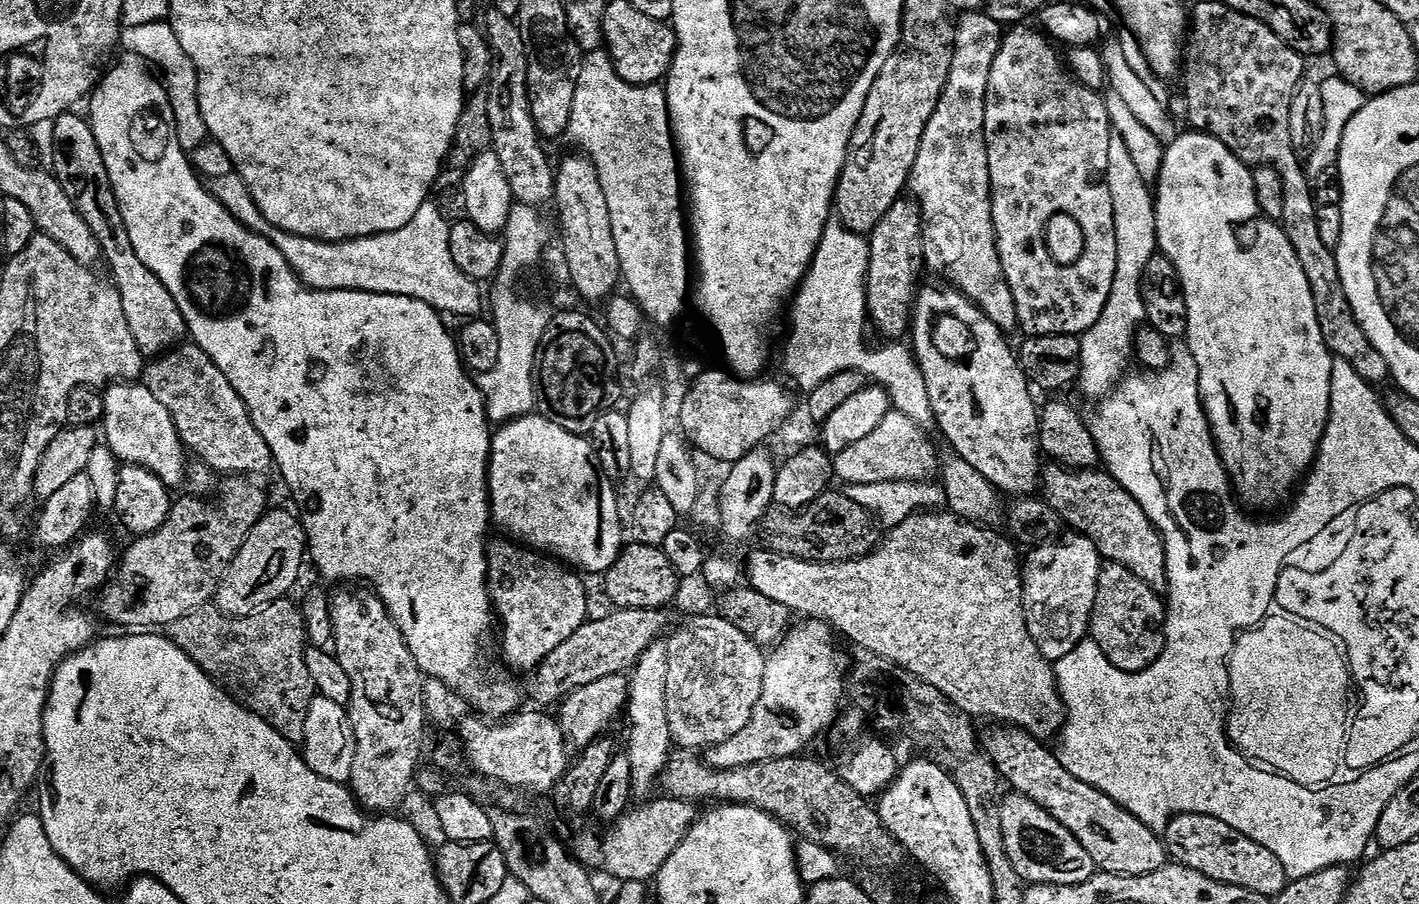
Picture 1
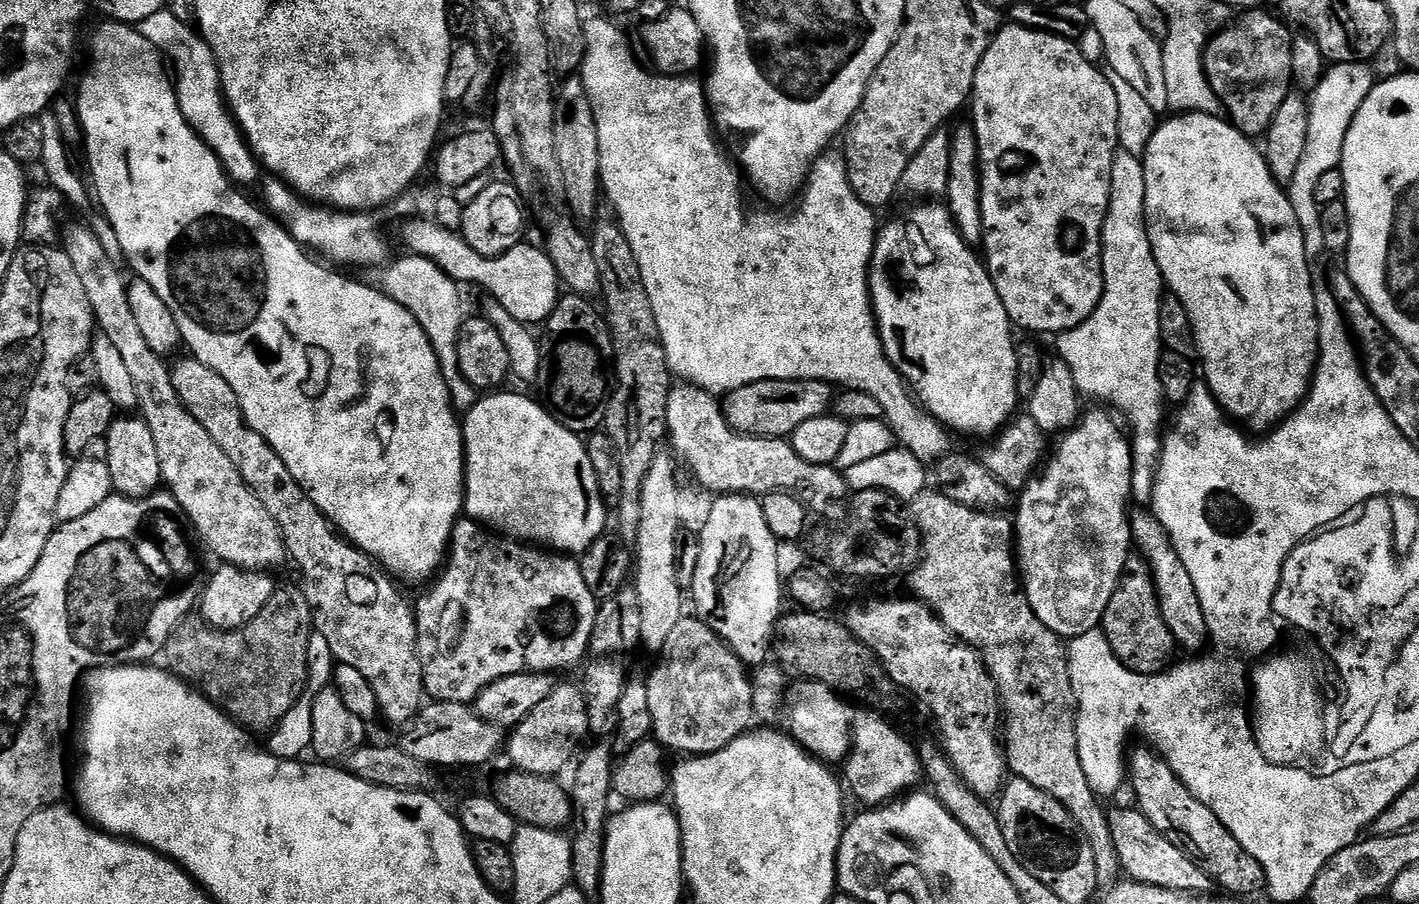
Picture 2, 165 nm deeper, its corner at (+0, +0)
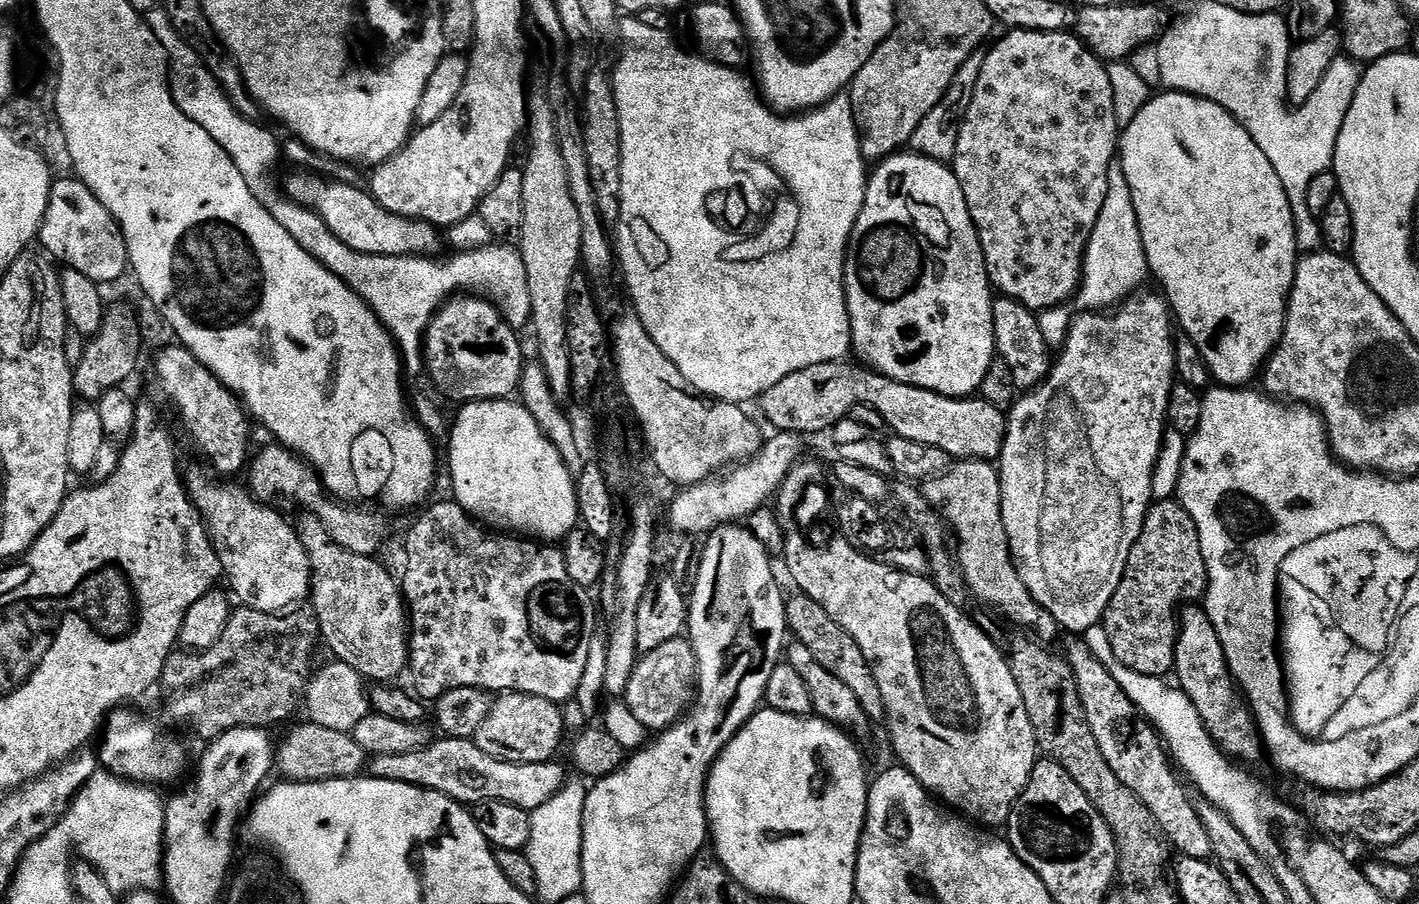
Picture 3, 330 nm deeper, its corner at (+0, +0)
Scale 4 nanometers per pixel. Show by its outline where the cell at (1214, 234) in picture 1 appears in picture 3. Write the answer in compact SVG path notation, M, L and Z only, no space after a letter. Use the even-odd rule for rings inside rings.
M1161 91L1161 96L1153 95L1138 110L1134 122L1123 125L1118 141L1118 158L1122 162L1122 170L1126 174L1126 182L1130 182L1130 190L1134 194L1134 214L1138 214L1138 230L1142 234L1142 246L1146 250L1148 270L1153 277L1160 279L1159 291L1175 319L1182 327L1183 335L1189 336L1202 350L1202 358L1206 358L1211 379L1225 388L1243 389L1252 379L1257 379L1267 359L1276 351L1277 344L1284 337L1284 317L1288 315L1288 297L1292 294L1292 283L1298 263L1296 246L1296 220L1292 216L1292 207L1286 198L1286 190L1282 190L1282 182L1278 174L1274 174L1274 166L1270 166L1270 158L1258 150L1252 135L1243 124L1236 120L1222 106L1202 97L1192 96L1180 91Z

